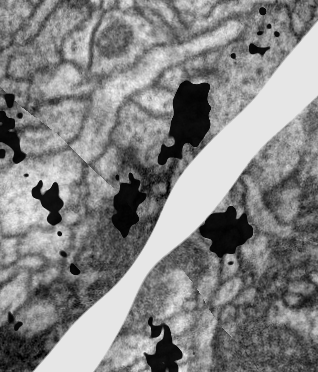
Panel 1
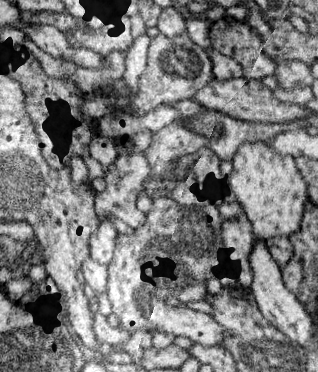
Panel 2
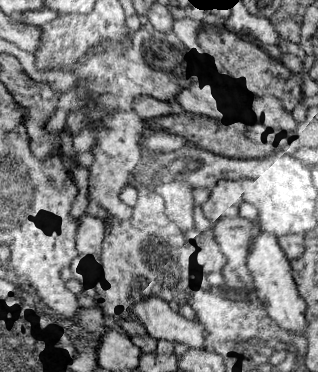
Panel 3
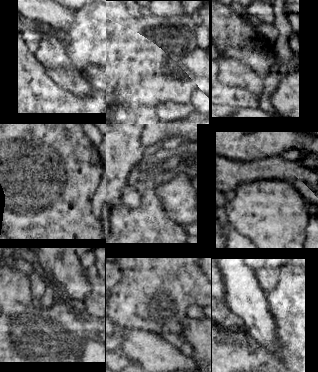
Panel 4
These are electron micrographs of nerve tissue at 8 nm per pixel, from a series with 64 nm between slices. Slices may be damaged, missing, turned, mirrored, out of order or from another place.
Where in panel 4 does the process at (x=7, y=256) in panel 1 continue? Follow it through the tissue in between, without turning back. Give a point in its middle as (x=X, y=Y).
(x=268, y=280)

